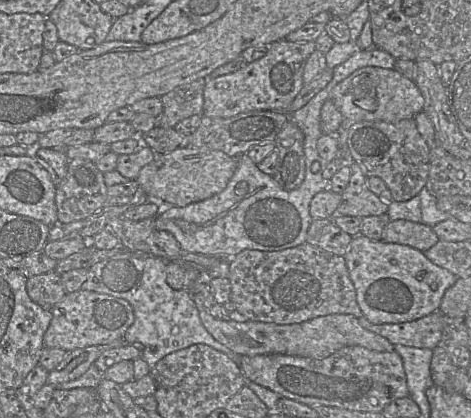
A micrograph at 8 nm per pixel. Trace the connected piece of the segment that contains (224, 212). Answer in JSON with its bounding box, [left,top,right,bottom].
[156,48,395,259]

